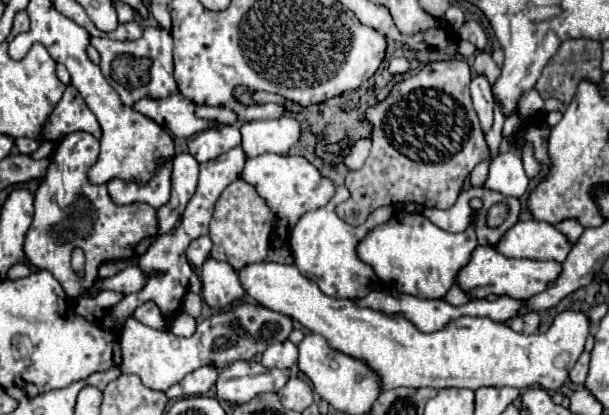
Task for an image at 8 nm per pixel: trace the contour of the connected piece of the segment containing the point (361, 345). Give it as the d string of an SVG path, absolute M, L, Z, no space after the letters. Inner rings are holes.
M256 262L236 272L246 294L258 304L298 320L310 332L324 336L332 348L366 360L368 366L378 372L384 390L398 386L478 390L480 386L528 388L536 384L558 392L564 386L570 368L584 352L584 342L590 332L588 316L568 310L558 314L544 334L526 336L490 318L470 316L450 322L440 332L424 334L402 316L390 318L370 308L358 308L352 300L338 300L322 294L294 264Z

